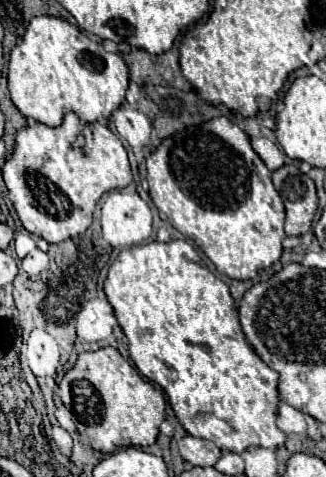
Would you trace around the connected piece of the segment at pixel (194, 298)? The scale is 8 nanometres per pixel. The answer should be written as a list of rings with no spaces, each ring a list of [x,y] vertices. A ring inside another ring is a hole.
[[[184,239],[168,243],[152,241],[122,249],[108,269],[104,291],[130,341],[128,351],[138,371],[166,391],[180,425],[192,437],[208,439],[224,453],[244,453],[250,447],[278,449],[286,443],[286,433],[276,425],[280,405],[278,373],[246,343],[228,285],[208,269],[190,243]]]

